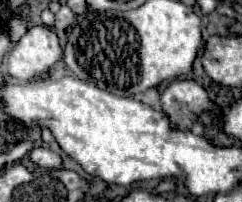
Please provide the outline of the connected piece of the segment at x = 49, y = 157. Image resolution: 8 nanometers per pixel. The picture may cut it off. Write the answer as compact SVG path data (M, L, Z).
M36 146L30 152L30 160L36 162L38 166L44 166L44 168L60 168L62 166L62 156L48 150L48 148L42 148L42 146Z

